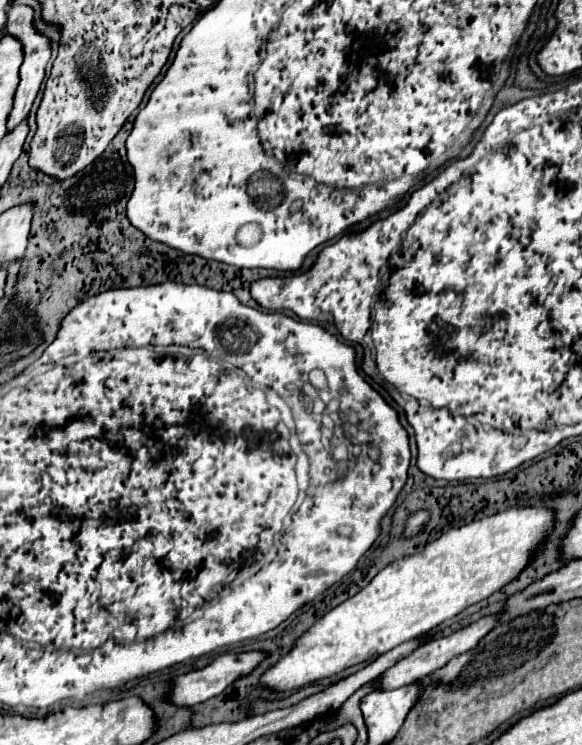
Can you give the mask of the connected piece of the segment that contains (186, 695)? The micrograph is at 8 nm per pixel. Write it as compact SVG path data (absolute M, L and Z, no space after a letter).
M246 651L246 653L238 653L238 655L234 655L234 653L220 655L208 667L198 669L198 671L190 671L186 675L176 677L174 683L172 683L172 689L170 689L170 701L176 703L176 705L180 705L180 707L192 707L192 705L204 703L204 701L220 695L236 679L250 675L266 657L268 657L268 653L264 653L264 651Z

